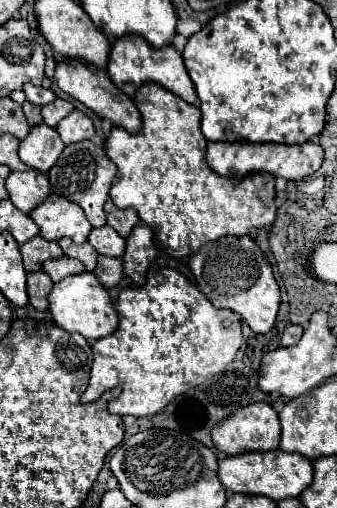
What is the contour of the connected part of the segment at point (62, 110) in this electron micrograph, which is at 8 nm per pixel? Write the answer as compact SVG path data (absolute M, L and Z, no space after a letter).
M56 98L54 102L42 106L42 118L48 126L56 126L64 116L68 116L70 112L74 110L74 106L68 102L68 100L62 100L62 98Z

